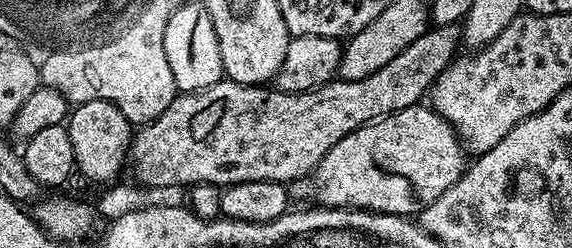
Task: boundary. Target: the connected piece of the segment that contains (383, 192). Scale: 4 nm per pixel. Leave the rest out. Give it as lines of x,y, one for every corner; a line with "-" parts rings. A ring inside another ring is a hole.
421,103
370,121
334,143
306,184
313,202
325,209
368,209
408,217
458,183
466,168
464,157
466,150
452,124

